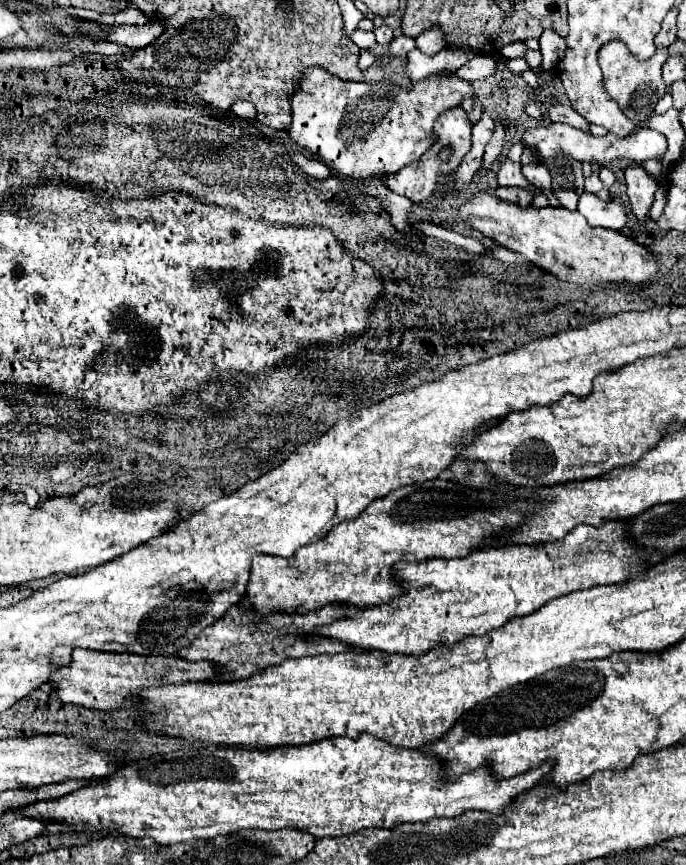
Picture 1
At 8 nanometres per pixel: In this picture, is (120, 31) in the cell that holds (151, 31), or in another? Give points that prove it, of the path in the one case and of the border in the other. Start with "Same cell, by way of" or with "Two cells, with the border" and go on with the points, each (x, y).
Same cell, by way of (136, 37)

